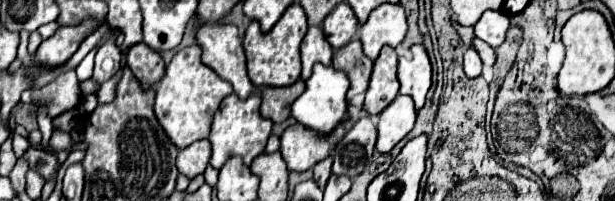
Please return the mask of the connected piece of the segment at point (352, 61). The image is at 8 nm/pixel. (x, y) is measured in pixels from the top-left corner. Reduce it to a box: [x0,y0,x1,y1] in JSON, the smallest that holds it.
[333,39,373,101]

